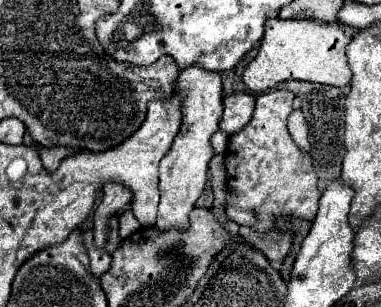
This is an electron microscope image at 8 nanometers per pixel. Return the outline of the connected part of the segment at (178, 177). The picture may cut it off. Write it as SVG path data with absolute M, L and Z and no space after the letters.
M199 64L179 70L179 78L175 84L175 96L181 102L183 120L181 120L181 128L179 128L179 134L175 136L171 150L163 156L159 164L161 202L159 202L157 222L155 222L155 228L159 232L167 232L171 228L185 230L189 226L189 214L195 208L195 202L205 188L209 160L215 154L211 146L211 136L217 132L219 120L223 114L221 90L223 90L223 84L221 84L219 72L199 68Z

